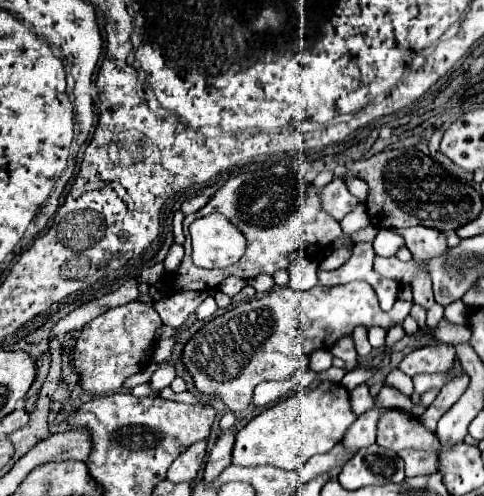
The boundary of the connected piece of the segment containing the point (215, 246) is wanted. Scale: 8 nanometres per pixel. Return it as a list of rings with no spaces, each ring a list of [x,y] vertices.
[[[221,214],[197,218],[191,224],[193,264],[199,268],[227,268],[245,252],[245,238]]]

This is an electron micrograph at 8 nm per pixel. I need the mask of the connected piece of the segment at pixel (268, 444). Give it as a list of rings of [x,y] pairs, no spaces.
[[[321,382],[315,388],[299,390],[255,416],[243,430],[237,432],[233,464],[271,464],[283,470],[301,470],[311,456],[329,452],[345,436],[353,420],[357,420],[357,416],[349,404],[349,392],[341,384]]]

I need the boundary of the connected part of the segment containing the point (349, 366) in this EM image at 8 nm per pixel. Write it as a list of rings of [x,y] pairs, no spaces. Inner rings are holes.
[[[345,334],[341,336],[331,348],[329,352],[337,358],[341,358],[345,362],[345,370],[353,370],[357,366],[357,352],[355,352],[355,342],[353,342],[353,336],[351,334]]]

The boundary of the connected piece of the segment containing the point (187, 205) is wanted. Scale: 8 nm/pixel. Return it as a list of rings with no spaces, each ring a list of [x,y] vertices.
[[[203,195],[193,197],[182,204],[181,211],[185,214],[193,214],[203,208],[208,201],[209,199]]]

